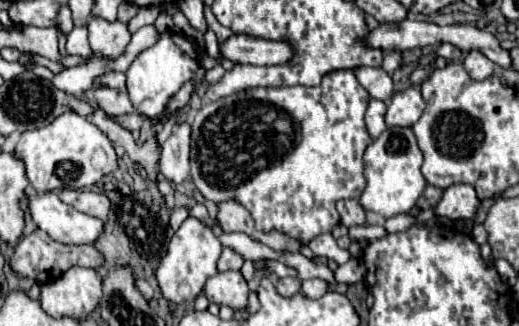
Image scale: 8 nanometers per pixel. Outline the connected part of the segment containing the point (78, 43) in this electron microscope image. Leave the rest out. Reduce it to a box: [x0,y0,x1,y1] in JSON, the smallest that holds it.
[66,28,92,58]

